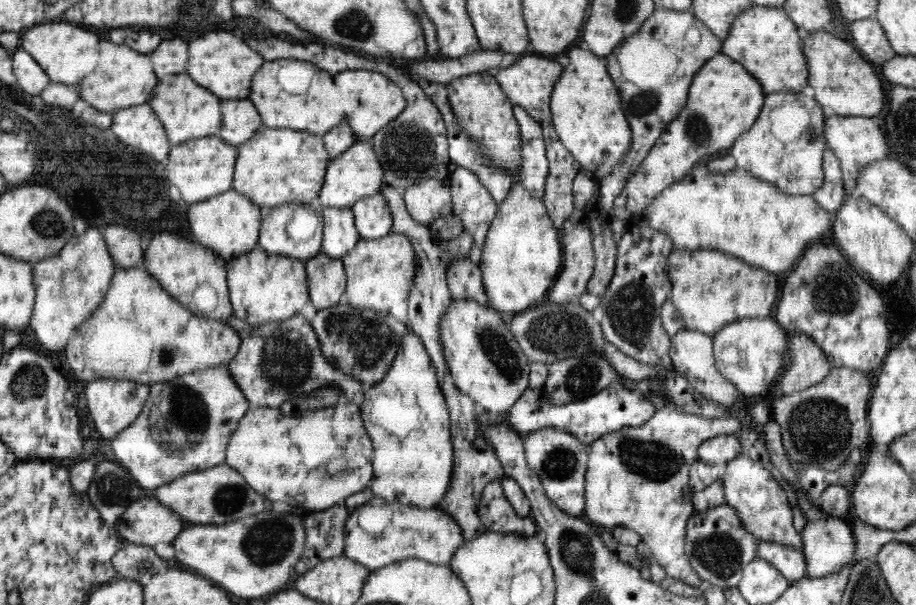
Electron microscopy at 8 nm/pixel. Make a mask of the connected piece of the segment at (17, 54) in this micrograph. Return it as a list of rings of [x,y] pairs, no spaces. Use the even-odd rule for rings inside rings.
[[[20,47],[11,52],[11,59],[17,85],[28,94],[40,96],[51,83],[44,69]]]

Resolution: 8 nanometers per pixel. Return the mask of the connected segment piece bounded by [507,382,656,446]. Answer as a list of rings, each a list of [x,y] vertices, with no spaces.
[[[620,382],[610,384],[603,391],[594,396],[570,404],[550,404],[549,399],[544,396],[543,389],[526,389],[523,395],[512,405],[507,414],[509,425],[520,436],[528,433],[536,433],[543,428],[550,427],[562,429],[572,434],[582,444],[590,446],[592,442],[602,439],[609,433],[614,433],[624,428],[637,428],[648,423],[656,408],[652,401],[644,398],[638,399],[628,396],[628,390]]]

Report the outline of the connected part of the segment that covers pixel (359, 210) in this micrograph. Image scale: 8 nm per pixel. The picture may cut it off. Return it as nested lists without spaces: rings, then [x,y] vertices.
[[[382,193],[364,197],[351,206],[360,239],[376,240],[388,236],[392,230],[390,207]]]

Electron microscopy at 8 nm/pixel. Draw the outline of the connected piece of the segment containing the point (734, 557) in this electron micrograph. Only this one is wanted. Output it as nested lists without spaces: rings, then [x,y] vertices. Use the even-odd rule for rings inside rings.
[[[724,503],[704,512],[695,511],[688,519],[686,530],[685,555],[692,571],[704,585],[711,584],[721,589],[737,587],[742,568],[757,557],[758,539],[743,527],[736,509]]]

